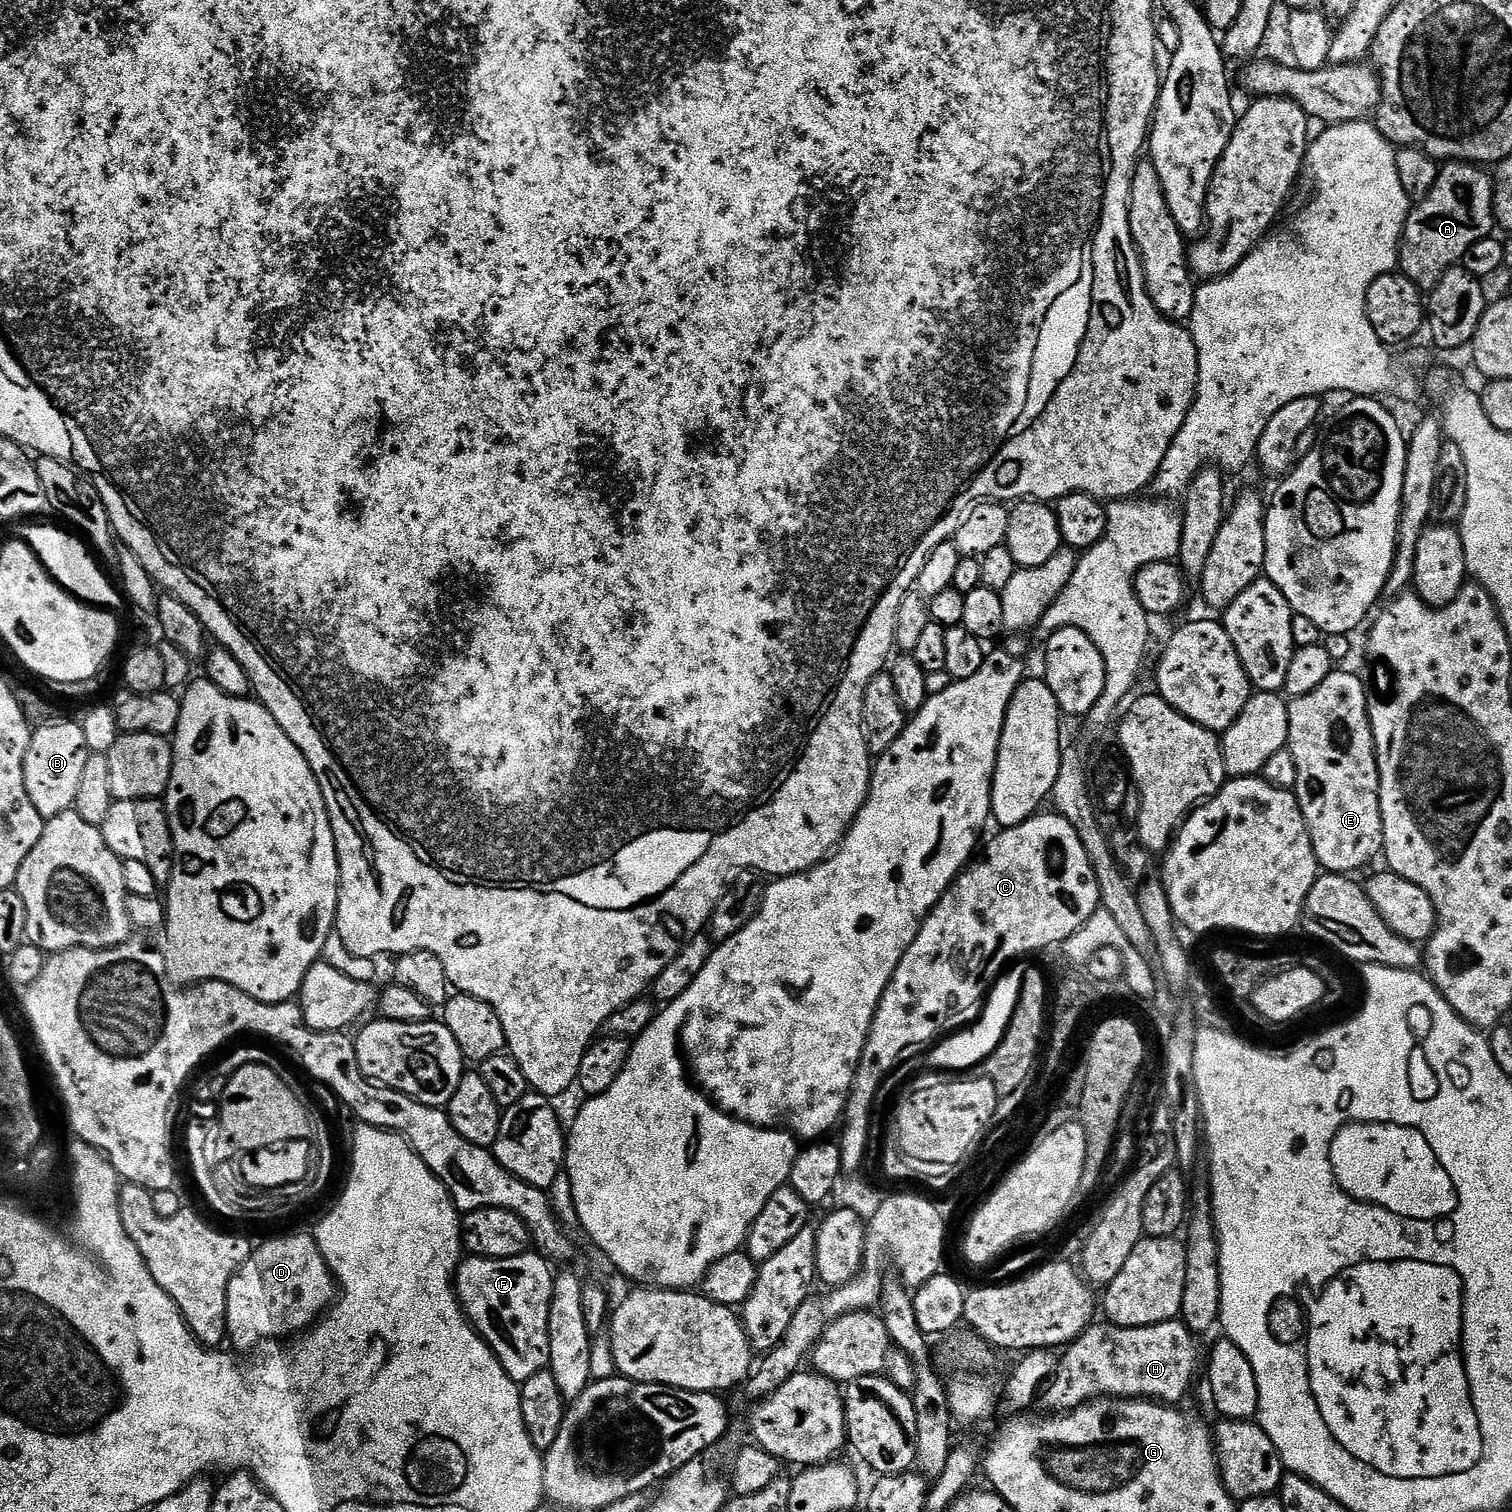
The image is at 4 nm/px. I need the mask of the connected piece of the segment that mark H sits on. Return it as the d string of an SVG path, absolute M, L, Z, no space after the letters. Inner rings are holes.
M1169 1322L1167 1324L1159 1324L1158 1326L1152 1326L1150 1328L1114 1328L1111 1326L1103 1326L1104 1328L1096 1328L1097 1326L1089 1327L1087 1332L1084 1332L1078 1339L1072 1341L1063 1349L1062 1355L1059 1357L1057 1366L1054 1373L1052 1373L1050 1379L1047 1381L1046 1387L1042 1392L1042 1399L1044 1398L1044 1404L1049 1409L1047 1410L1052 1414L1067 1414L1080 1408L1083 1404L1089 1402L1100 1402L1105 1398L1111 1398L1114 1400L1131 1400L1131 1401L1147 1401L1147 1402L1163 1402L1168 1406L1179 1405L1179 1400L1183 1398L1188 1392L1188 1387L1193 1387L1194 1381L1198 1376L1198 1364L1196 1368L1196 1359L1199 1358L1200 1352L1196 1349L1196 1344L1193 1335L1187 1328L1181 1326L1176 1322Z

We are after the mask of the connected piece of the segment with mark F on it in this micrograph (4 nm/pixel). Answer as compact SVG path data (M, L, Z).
M532 1250L501 1260L469 1255L461 1259L454 1277L464 1315L492 1347L505 1374L517 1382L545 1371L550 1362L548 1319L554 1272L543 1259L547 1260Z

